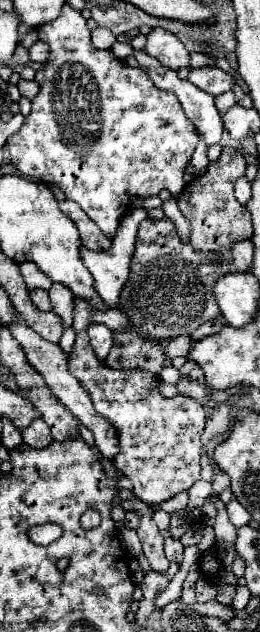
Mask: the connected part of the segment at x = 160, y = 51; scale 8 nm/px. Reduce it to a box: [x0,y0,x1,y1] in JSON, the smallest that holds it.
[145,28,189,70]

